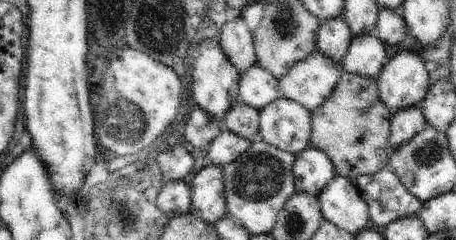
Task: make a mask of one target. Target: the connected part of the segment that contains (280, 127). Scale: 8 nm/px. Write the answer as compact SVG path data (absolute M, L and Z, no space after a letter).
M277 98L260 109L258 139L296 156L310 144L311 115L311 111L298 102Z

